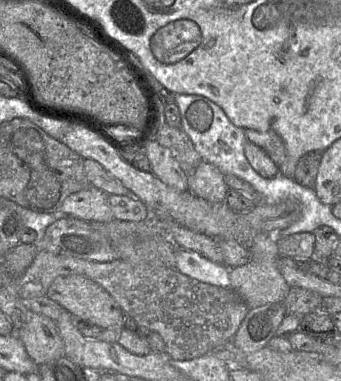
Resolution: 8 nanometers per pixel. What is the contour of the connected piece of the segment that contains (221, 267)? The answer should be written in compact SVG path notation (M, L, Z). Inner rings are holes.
M178 248L175 268L201 282L230 287L230 269L224 263L213 262L197 252Z

